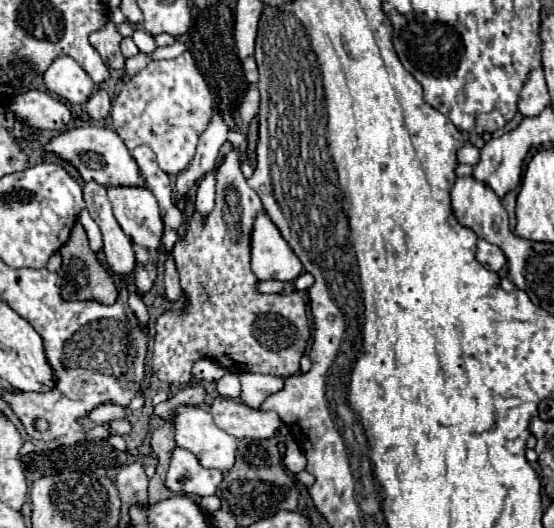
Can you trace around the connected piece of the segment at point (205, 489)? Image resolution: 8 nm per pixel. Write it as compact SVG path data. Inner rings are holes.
M179 446L173 448L171 464L165 480L165 486L171 492L213 496L221 480L223 480L223 472L203 468L199 458L191 450L185 450Z

